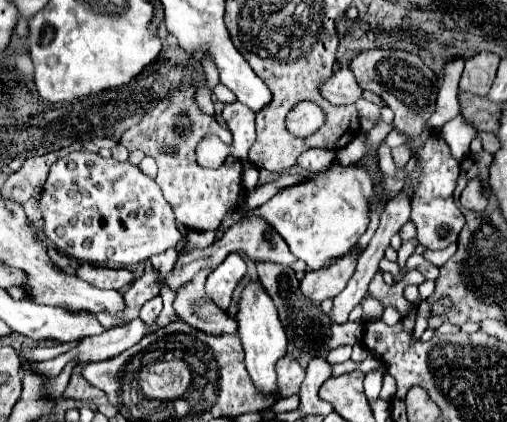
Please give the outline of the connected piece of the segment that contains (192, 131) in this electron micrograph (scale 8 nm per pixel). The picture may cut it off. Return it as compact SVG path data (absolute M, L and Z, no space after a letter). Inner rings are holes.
M179 85L157 107L147 113L139 125L127 129L121 135L121 143L129 149L141 149L145 155L157 161L157 185L163 191L163 197L173 205L177 221L191 231L211 231L217 229L229 209L237 209L245 203L245 189L241 185L243 165L235 157L227 157L221 167L205 169L195 159L195 147L207 135L217 135L223 143L231 143L231 133L223 129L213 117L199 111L195 101L193 85ZM173 149L173 153L167 153Z

